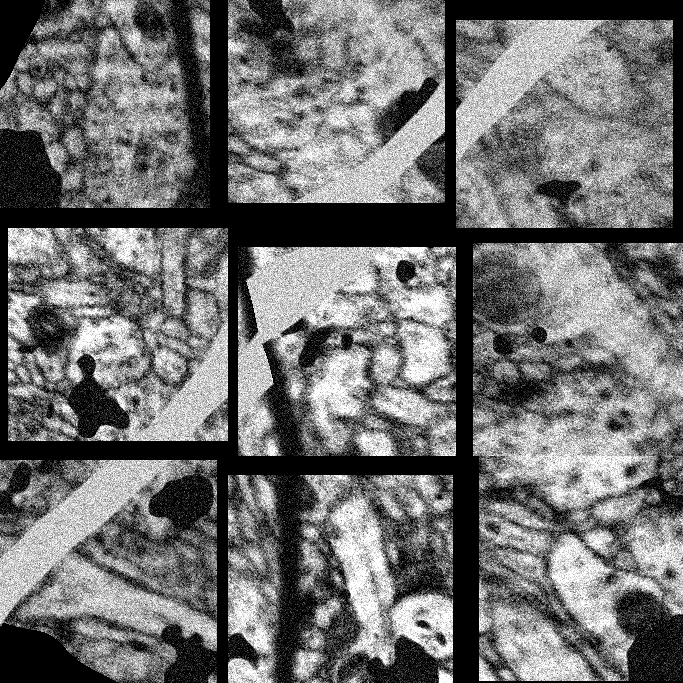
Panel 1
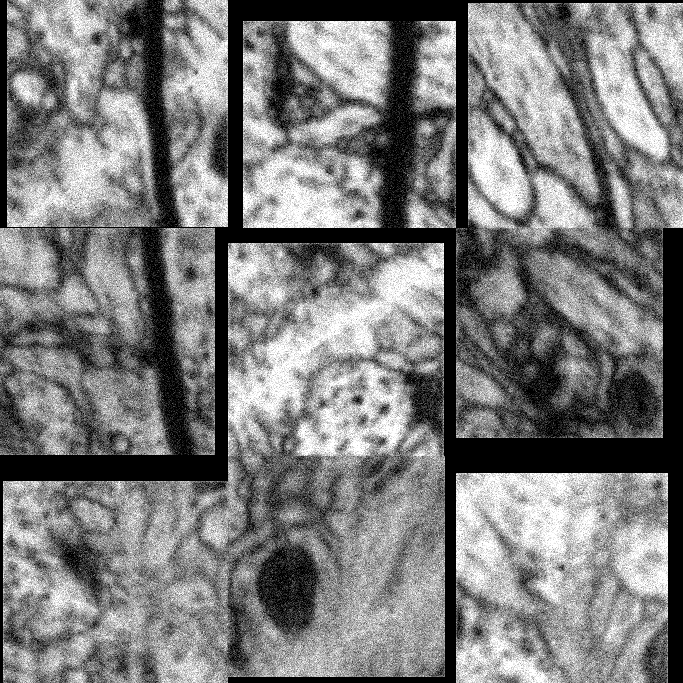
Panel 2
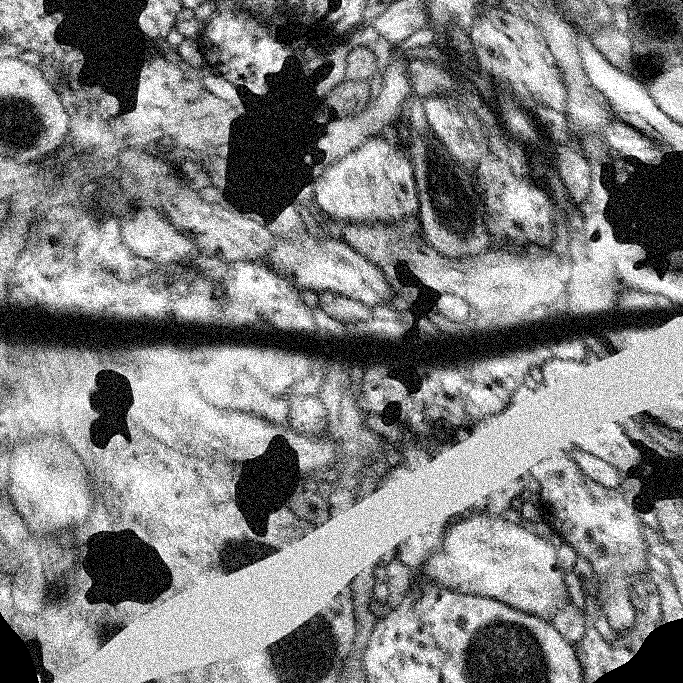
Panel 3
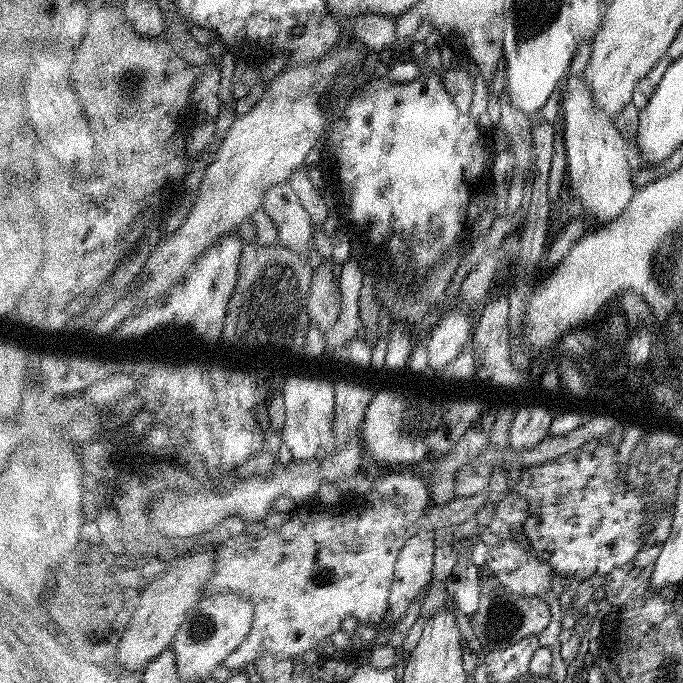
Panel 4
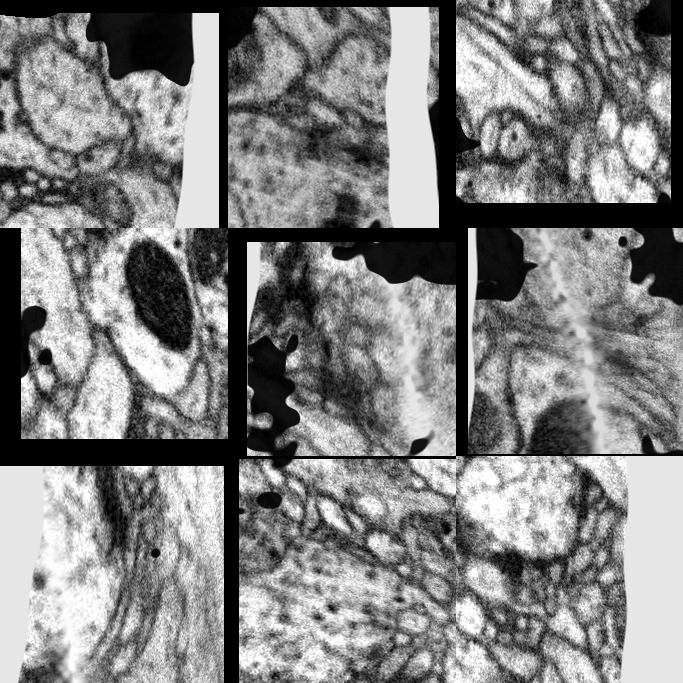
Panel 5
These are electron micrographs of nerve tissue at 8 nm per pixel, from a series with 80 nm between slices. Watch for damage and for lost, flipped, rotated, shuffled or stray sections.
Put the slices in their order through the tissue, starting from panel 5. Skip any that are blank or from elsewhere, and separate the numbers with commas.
5, 4, 1, 2, 3

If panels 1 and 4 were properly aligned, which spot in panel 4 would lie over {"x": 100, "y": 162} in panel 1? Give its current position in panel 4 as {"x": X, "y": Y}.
{"x": 349, "y": 609}

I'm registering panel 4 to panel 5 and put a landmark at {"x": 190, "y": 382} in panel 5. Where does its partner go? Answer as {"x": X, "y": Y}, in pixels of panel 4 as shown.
{"x": 514, "y": 82}

